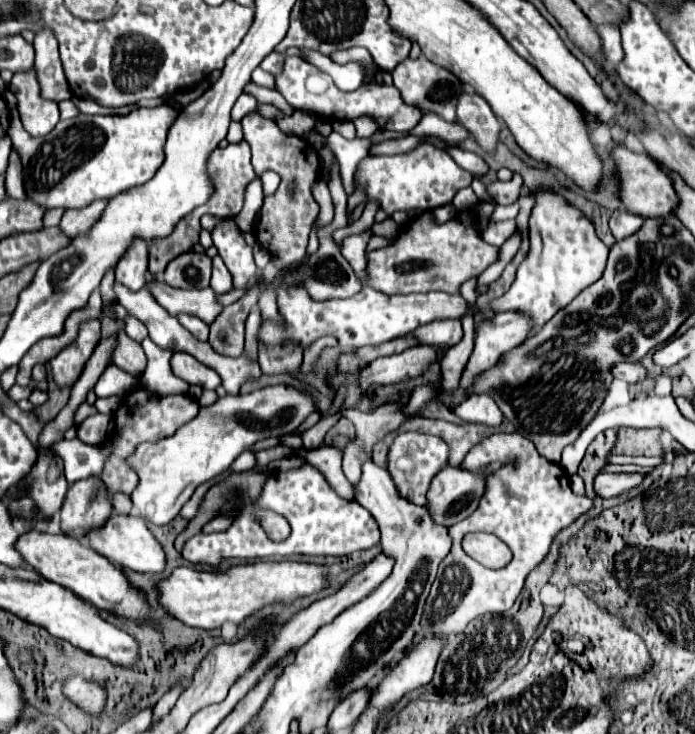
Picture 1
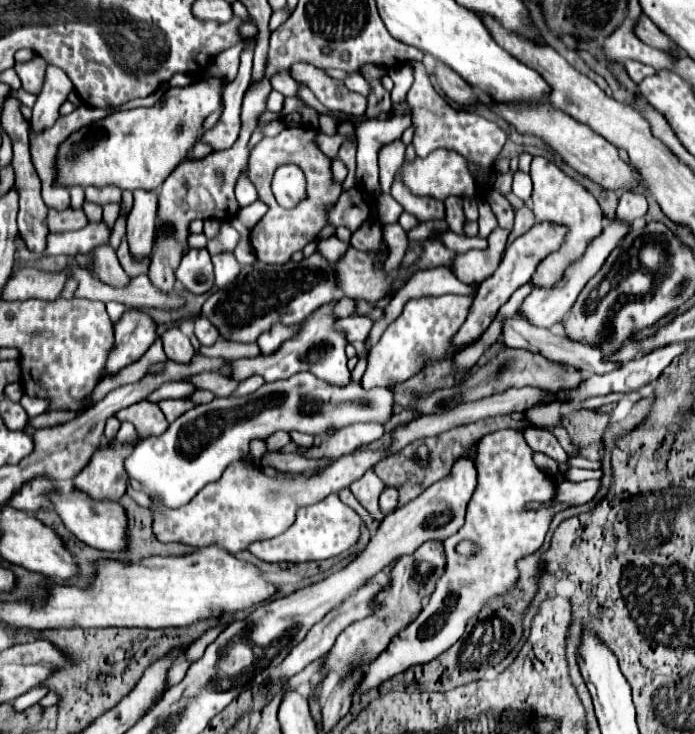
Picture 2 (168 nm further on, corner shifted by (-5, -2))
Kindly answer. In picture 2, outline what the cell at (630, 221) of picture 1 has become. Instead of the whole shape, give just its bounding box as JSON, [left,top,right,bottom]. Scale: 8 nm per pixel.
[616,193,648,227]

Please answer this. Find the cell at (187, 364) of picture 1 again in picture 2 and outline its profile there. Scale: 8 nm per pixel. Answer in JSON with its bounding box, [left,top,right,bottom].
[162,329,196,365]

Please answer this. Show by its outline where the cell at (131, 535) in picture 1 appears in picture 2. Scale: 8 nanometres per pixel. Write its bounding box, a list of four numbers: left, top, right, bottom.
[52,489,130,553]

